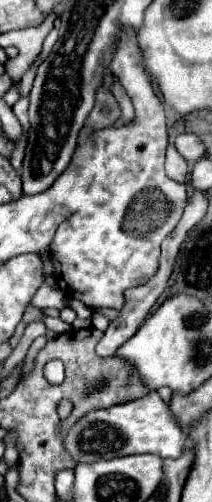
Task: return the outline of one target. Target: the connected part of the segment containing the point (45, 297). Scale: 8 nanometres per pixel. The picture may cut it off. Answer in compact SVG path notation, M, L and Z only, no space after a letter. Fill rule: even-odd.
M43 283L32 298L31 304L41 310L46 308L62 310L65 308L64 293L62 291L54 291L46 283Z

